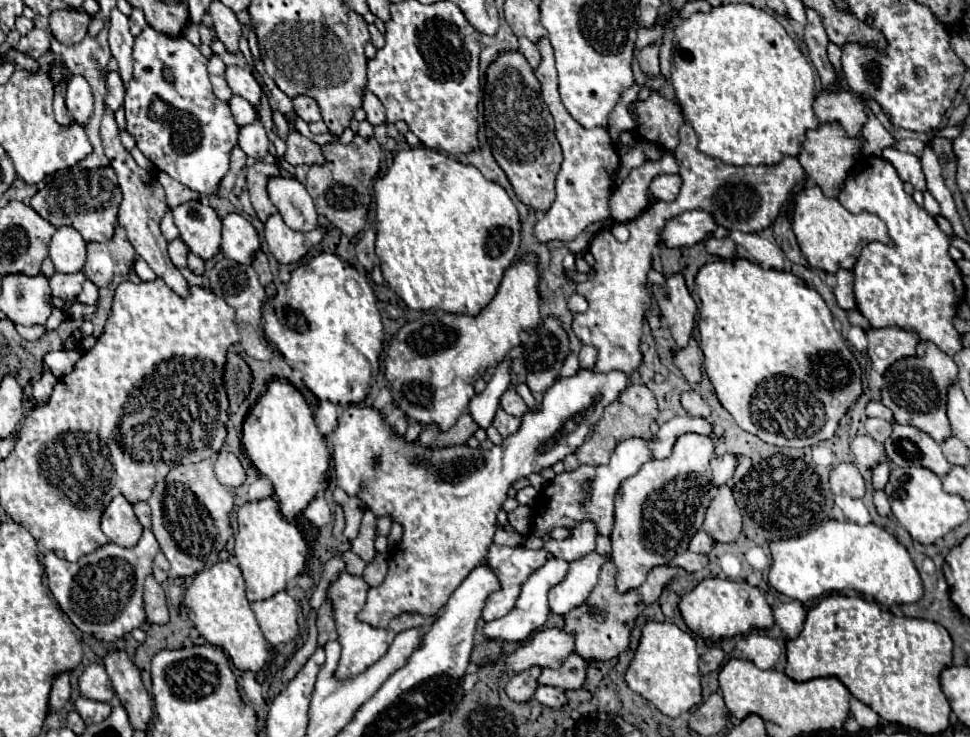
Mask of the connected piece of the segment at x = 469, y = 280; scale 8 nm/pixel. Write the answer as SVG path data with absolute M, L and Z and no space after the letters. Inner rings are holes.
M427 147L403 149L383 177L375 179L377 201L377 245L381 271L389 287L411 309L443 309L451 313L477 315L497 293L505 271L515 263L521 243L517 207L507 191L453 157Z

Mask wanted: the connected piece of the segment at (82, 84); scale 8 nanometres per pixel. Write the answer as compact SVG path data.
M71 75L67 81L67 93L65 103L73 119L81 125L87 123L89 115L93 113L93 93L83 75Z

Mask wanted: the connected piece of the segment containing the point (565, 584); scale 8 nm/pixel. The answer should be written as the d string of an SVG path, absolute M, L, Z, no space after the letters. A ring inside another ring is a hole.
M593 551L577 561L571 561L567 577L559 585L551 587L549 591L551 611L565 615L571 609L579 607L581 603L585 603L585 599L597 585L597 577L605 559L607 559L605 555L599 555L597 551Z

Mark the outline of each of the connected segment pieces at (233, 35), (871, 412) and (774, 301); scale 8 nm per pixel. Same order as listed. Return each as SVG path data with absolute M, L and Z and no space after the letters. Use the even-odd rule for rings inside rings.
M213 1L209 7L209 15L213 17L213 29L217 33L217 39L227 47L227 51L235 53L239 49L239 35L241 35L241 25L235 13L223 3Z
M869 401L867 405L867 415L869 417L883 417L883 419L893 419L889 407L885 407L881 401Z
M725 259L725 261L713 261L707 263L699 269L697 277L695 277L695 291L701 299L701 309L699 309L699 333L701 333L701 349L705 355L705 371L713 383L713 389L717 393L719 403L731 413L731 417L735 419L735 423L759 437L761 441L775 445L775 447L807 447L807 445L815 445L819 441L831 439L839 427L841 417L847 413L849 405L861 395L861 367L855 361L851 349L847 347L845 339L841 337L841 333L835 329L833 325L833 317L829 307L825 305L825 301L821 299L821 295L809 287L803 279L785 273L785 271L775 271L775 269L761 269L759 265L747 261L747 259Z

